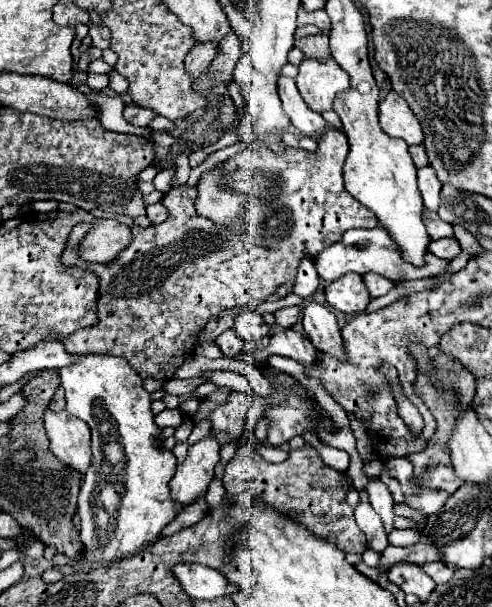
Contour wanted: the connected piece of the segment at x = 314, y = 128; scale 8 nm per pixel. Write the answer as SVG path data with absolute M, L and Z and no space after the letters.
M280 76L278 92L280 92L280 100L286 116L304 136L318 136L326 132L326 126L328 126L326 120L306 106L292 78Z

